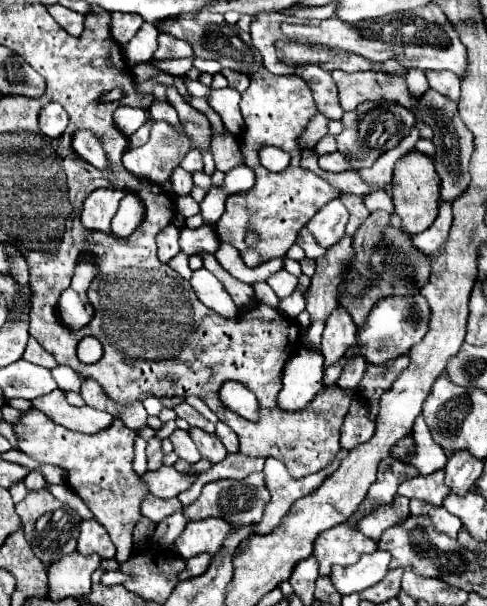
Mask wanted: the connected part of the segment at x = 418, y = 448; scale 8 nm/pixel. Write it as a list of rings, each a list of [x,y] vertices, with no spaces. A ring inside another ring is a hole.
[[[419,416],[415,420],[413,432],[413,450],[411,454],[407,454],[407,458],[403,462],[407,462],[409,466],[415,466],[419,470],[419,474],[431,474],[435,470],[441,470],[447,462],[447,456],[443,452],[443,448],[431,438],[431,430],[427,428],[427,422],[423,416]]]

